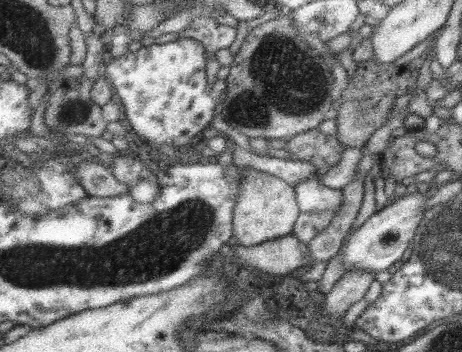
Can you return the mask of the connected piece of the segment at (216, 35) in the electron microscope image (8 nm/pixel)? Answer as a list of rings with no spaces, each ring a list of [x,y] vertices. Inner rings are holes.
[[[201,17],[195,19],[187,29],[179,32],[180,38],[192,38],[205,45],[206,56],[216,55],[221,49],[227,49],[237,39],[237,29],[217,23],[215,18]]]

